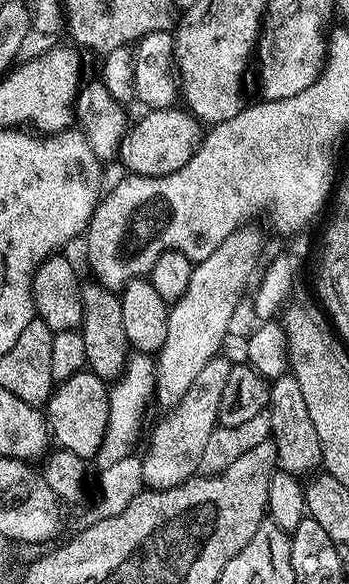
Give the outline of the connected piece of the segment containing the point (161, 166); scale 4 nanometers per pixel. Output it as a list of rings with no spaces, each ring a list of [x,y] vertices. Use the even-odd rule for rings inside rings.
[[[174,105],[165,107],[163,110],[148,109],[143,119],[139,123],[132,125],[124,134],[121,144],[119,145],[118,161],[123,161],[123,166],[128,175],[138,176],[141,178],[159,178],[163,174],[171,174],[178,170],[181,165],[179,158],[179,146],[183,146],[184,159],[192,158],[199,148],[201,141],[201,124],[197,118],[186,109],[177,110]]]

